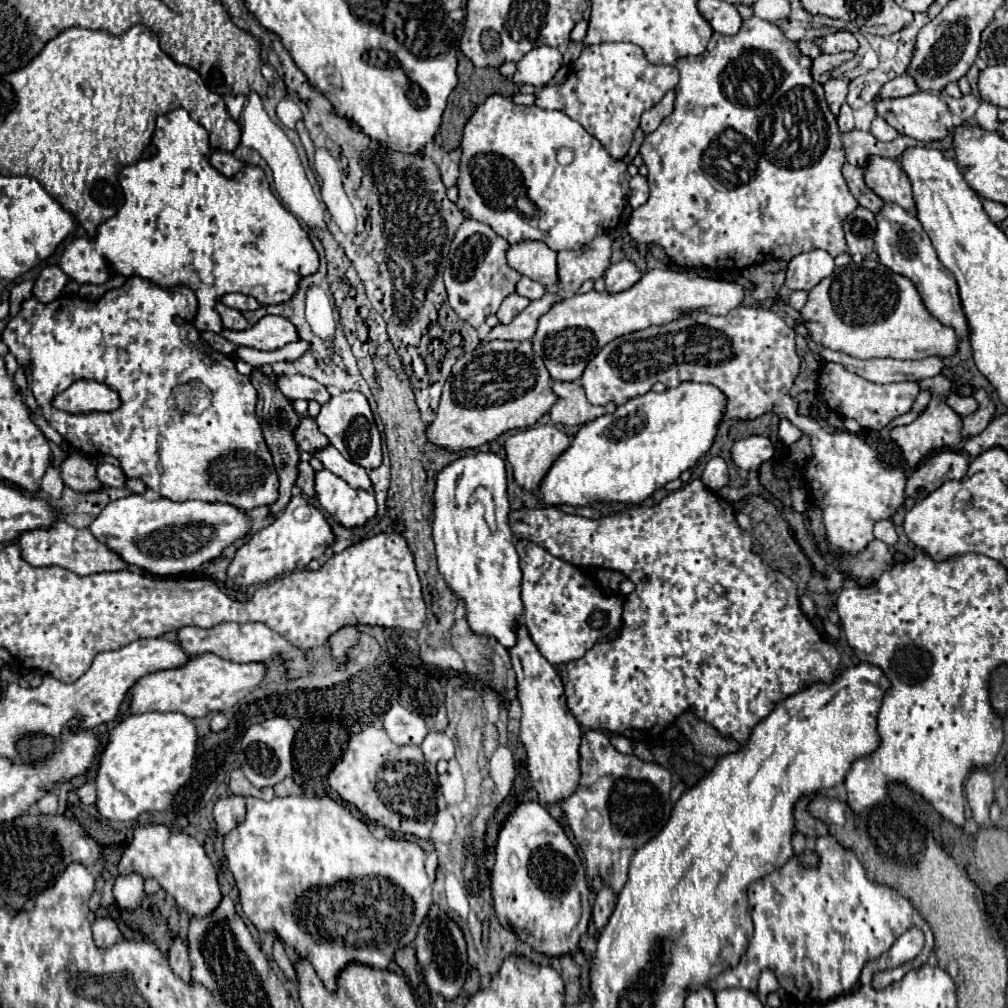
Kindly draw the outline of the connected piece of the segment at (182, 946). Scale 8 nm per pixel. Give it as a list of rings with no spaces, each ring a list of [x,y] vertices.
[[[174,938],[170,946],[170,966],[172,970],[184,978],[184,982],[190,982],[190,962],[188,962],[188,944],[182,938]]]

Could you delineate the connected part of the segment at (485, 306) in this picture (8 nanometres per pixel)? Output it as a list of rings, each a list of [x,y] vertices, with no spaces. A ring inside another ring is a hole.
[[[464,220],[458,228],[448,256],[444,258],[444,284],[448,290],[448,304],[456,316],[474,328],[486,322],[486,316],[496,314],[500,302],[514,292],[520,274],[506,264],[504,252],[508,242],[500,238],[488,224],[476,220]]]

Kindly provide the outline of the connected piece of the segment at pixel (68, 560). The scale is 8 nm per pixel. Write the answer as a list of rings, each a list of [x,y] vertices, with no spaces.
[[[60,522],[56,530],[30,530],[28,534],[20,534],[18,546],[22,550],[22,558],[30,566],[60,566],[76,572],[78,576],[90,576],[98,572],[118,572],[128,570],[128,562],[110,550],[104,542],[98,542],[88,528],[78,530],[68,522]]]

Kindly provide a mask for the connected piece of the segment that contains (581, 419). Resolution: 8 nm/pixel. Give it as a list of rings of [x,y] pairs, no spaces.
[[[554,382],[552,392],[558,396],[558,400],[548,410],[548,416],[554,424],[580,426],[606,412],[604,406],[592,406],[586,400],[580,382]]]

